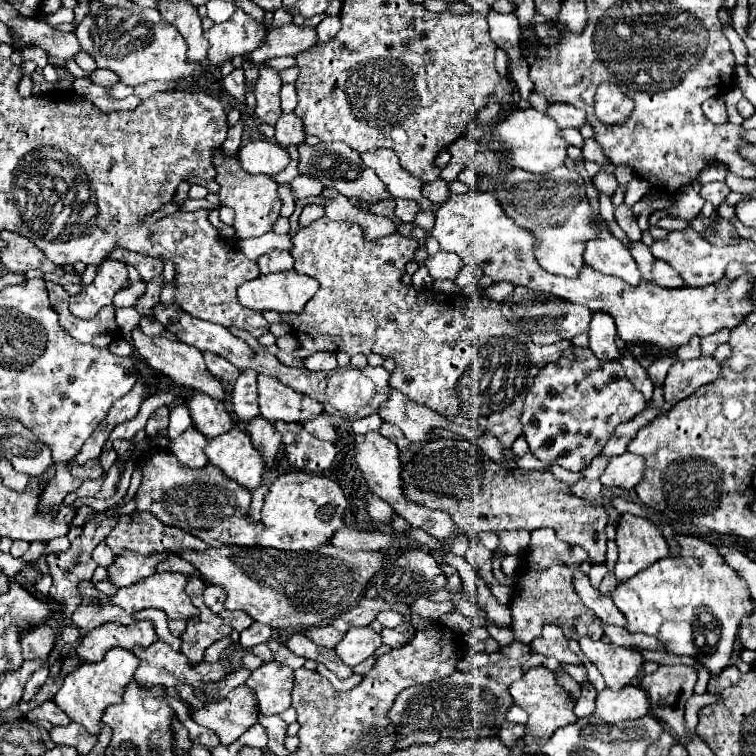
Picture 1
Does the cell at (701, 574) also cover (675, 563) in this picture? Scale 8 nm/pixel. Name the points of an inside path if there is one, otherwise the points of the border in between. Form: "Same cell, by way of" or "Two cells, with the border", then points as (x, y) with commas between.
Same cell, by way of (690, 561)

